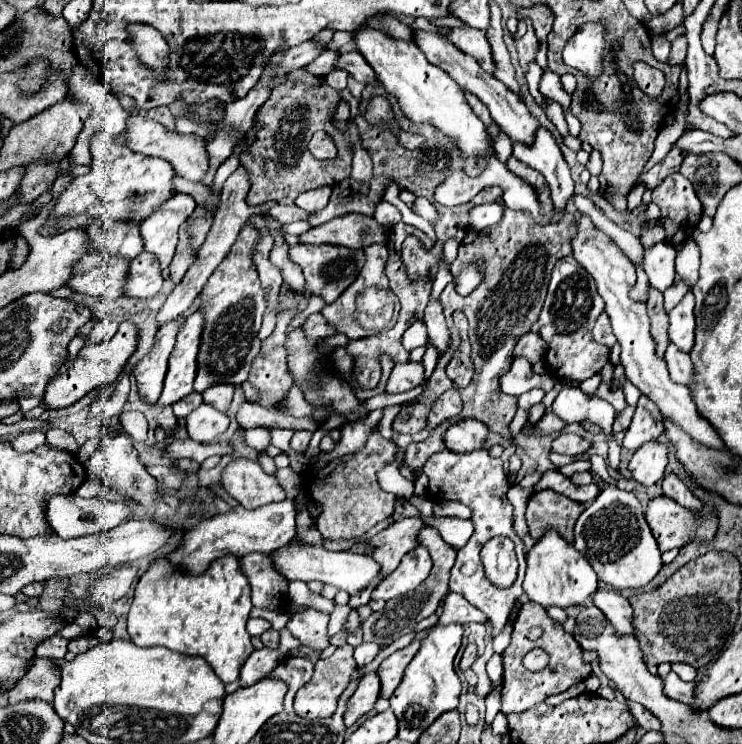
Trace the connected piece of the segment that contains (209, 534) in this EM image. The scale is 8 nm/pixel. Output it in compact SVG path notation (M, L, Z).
M291 500L267 504L267 506L255 508L255 510L237 506L235 510L227 512L227 514L217 514L209 520L199 522L195 528L191 528L185 534L183 546L171 556L171 562L181 566L187 572L199 574L199 572L207 570L207 566L213 560L223 558L225 554L245 556L249 552L267 552L267 554L275 552L275 550L287 546L295 538L295 534L297 534L295 506Z

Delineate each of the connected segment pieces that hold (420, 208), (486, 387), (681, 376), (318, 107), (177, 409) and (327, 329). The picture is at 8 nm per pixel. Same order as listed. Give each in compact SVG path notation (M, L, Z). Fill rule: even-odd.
M415 198L415 202L413 202L413 212L415 214L419 214L419 216L423 216L425 220L429 220L429 222L433 222L433 220L437 220L437 212L435 212L435 208L433 208L433 204L427 200L427 198Z
M499 198L497 204L503 208L501 224L493 224L491 228L481 230L471 244L461 244L457 260L451 266L451 274L457 278L465 266L479 264L483 268L481 284L463 298L455 290L455 280L449 282L441 292L441 306L445 318L449 318L455 310L463 310L469 318L469 340L473 346L471 354L475 372L471 384L467 388L459 388L459 394L463 398L463 412L459 418L477 418L485 422L493 432L503 432L509 436L507 426L515 416L517 398L501 392L499 376L509 370L517 340L527 334L539 318L553 264L561 256L571 254L571 238L575 234L573 214L577 208L570 198L561 222L553 222L541 230L523 230L521 214L507 208L503 204L503 198Z
M669 344L667 352L665 352L665 360L667 360L671 380L677 384L691 386L691 380L695 380L695 366L691 364L689 354L675 348L675 344Z
M297 68L287 72L287 80L279 86L275 86L275 90L271 92L269 100L255 112L253 116L253 124L251 124L251 132L255 132L255 142L253 144L245 144L241 148L241 164L247 168L249 180L251 180L251 190L247 196L247 202L251 206L263 204L267 200L277 200L279 204L293 204L295 198L311 188L319 188L319 186L333 186L341 180L345 180L351 174L351 144L359 138L359 128L353 122L353 116L349 118L349 128L347 130L337 130L331 122L331 110L335 108L335 104L347 98L349 106L355 106L353 116L357 114L357 106L359 100L349 92L349 88L345 90L333 90L321 76L311 74L307 68ZM317 130L325 130L327 134L331 134L331 138L337 144L337 160L317 160L313 158L313 154L307 150L307 144L311 140L311 136ZM263 158L273 158L279 164L279 178L269 180L265 176L263 170Z
M191 392L189 396L185 396L183 400L173 404L173 412L177 418L187 418L201 402L203 402L203 396L199 392Z
M321 312L311 314L311 316L305 320L305 324L303 324L303 332L305 332L305 336L307 336L309 340L321 338L321 336L329 336L329 334L337 334L335 326L329 324Z

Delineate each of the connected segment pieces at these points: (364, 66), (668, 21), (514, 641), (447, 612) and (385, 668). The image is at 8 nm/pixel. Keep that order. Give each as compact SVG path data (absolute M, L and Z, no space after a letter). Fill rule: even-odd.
M361 52L341 54L341 58L339 58L339 62L335 66L347 70L357 82L371 84L371 86L377 86L379 84L379 80L375 80L375 72L371 72L371 66L367 64L367 60L363 60L363 54Z
M677 2L669 12L651 18L649 24L647 24L647 28L649 28L651 34L661 34L661 32L667 32L667 30L677 28L681 22L683 22L683 4ZM661 28L665 28L665 30L661 30Z
M527 602L527 604L521 606L521 610L517 614L517 620L513 624L511 644L507 646L507 650L501 656L503 656L503 692L501 692L501 698L503 698L501 712L503 714L525 712L527 708L533 708L535 704L543 702L547 696L565 692L573 684L583 682L591 674L591 664L583 662L583 650L579 648L573 634L567 634L559 622L549 618L549 614L543 606L533 604L533 602ZM531 628L543 628L541 638L529 640L527 636L529 636ZM537 646L543 648L549 654L549 658L551 658L549 668L543 670L543 672L529 672L529 670L523 668L521 660L529 650L533 650Z
M449 592L445 596L443 614L439 616L439 624L469 624L469 622L487 622L487 616L479 612L475 606L471 606L461 594Z
M413 640L409 646L393 652L389 658L385 658L379 666L379 678L381 678L381 696L389 698L395 688L399 686L403 672L407 668L407 664L411 662L411 656L415 656L415 652L419 650L421 640Z

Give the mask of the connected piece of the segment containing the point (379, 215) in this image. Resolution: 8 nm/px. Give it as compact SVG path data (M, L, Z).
M381 200L381 202L375 206L375 220L377 220L381 226L391 228L393 224L397 224L397 222L401 220L401 212L399 212L393 204Z

